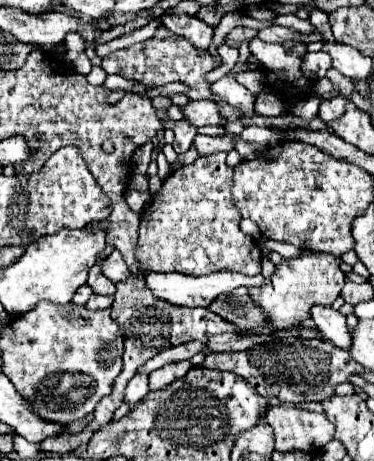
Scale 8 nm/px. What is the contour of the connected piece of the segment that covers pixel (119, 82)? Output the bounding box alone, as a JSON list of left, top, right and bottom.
[103,75,150,94]

